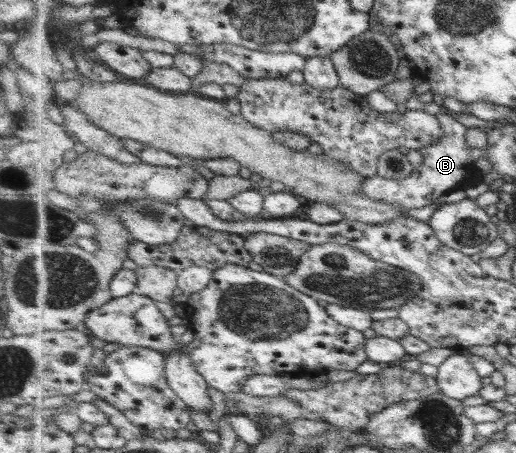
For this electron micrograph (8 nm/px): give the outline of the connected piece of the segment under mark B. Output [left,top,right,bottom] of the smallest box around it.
[362,112,483,208]

